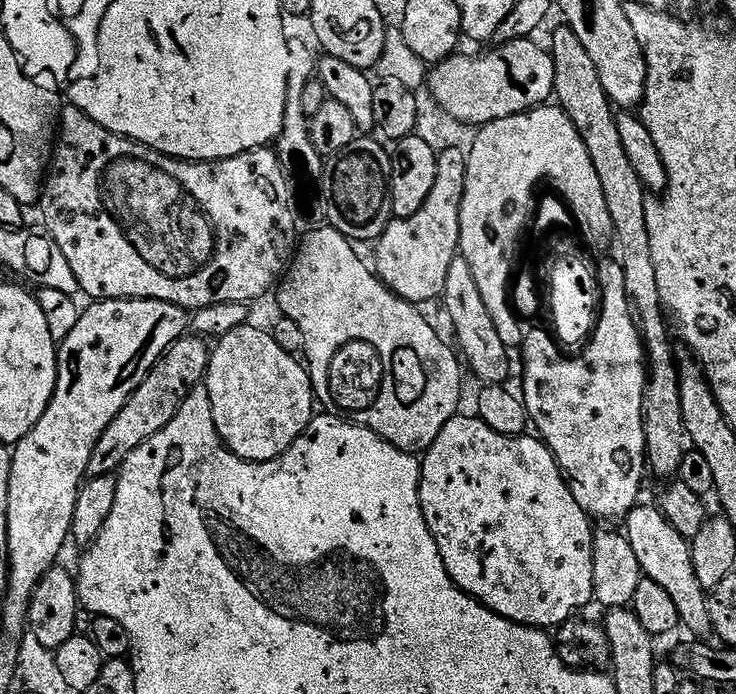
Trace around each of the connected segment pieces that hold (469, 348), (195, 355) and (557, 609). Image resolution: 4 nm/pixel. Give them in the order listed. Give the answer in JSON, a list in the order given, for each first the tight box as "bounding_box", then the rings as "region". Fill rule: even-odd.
[{"bounding_box":[442,258,508,386],"region":[[[462,258],[453,260],[446,274],[446,286],[442,297],[444,308],[448,311],[448,320],[456,331],[456,340],[460,343],[459,355],[463,363],[477,376],[484,386],[500,386],[508,376],[508,352],[505,341],[496,333],[496,325],[492,323],[492,315],[486,310],[479,290],[476,289],[474,274],[470,266]]]},{"bounding_box":[87,334,210,476],"region":[[[185,334],[179,340],[173,340],[172,345],[160,356],[160,361],[148,371],[146,378],[133,391],[132,396],[118,410],[118,414],[102,430],[94,450],[90,454],[87,475],[110,476],[113,475],[124,464],[124,459],[142,442],[154,438],[158,430],[162,430],[176,417],[181,409],[184,398],[192,387],[199,385],[206,373],[208,373],[208,358],[210,355],[210,344],[207,344],[199,335],[191,336]]]},{"bounding_box":[420,414,593,630],"region":[[[457,414],[442,426],[438,438],[423,453],[420,464],[420,509],[424,515],[426,526],[434,538],[434,542],[440,551],[440,557],[444,563],[444,569],[448,577],[457,588],[473,596],[475,600],[486,605],[491,612],[497,612],[502,618],[514,621],[515,624],[526,624],[529,628],[541,630],[556,630],[568,623],[577,615],[579,608],[584,608],[593,603],[592,595],[592,532],[593,521],[589,513],[582,510],[582,506],[576,500],[575,491],[570,487],[569,481],[556,465],[556,459],[552,457],[552,451],[544,445],[544,441],[535,435],[521,434],[507,436],[490,430],[484,422],[475,415],[463,416]]]}]

